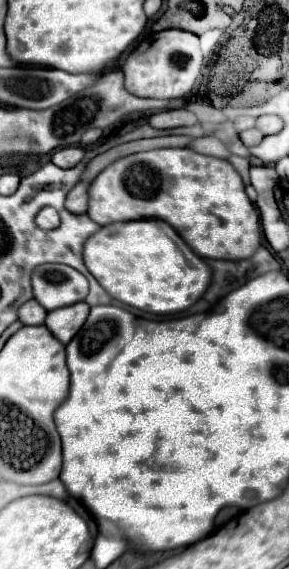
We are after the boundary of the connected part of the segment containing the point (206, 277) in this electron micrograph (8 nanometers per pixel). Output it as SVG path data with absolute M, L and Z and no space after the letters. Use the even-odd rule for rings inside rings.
M140 219L100 227L84 245L84 265L110 297L156 315L192 307L210 285L210 267L164 221Z

